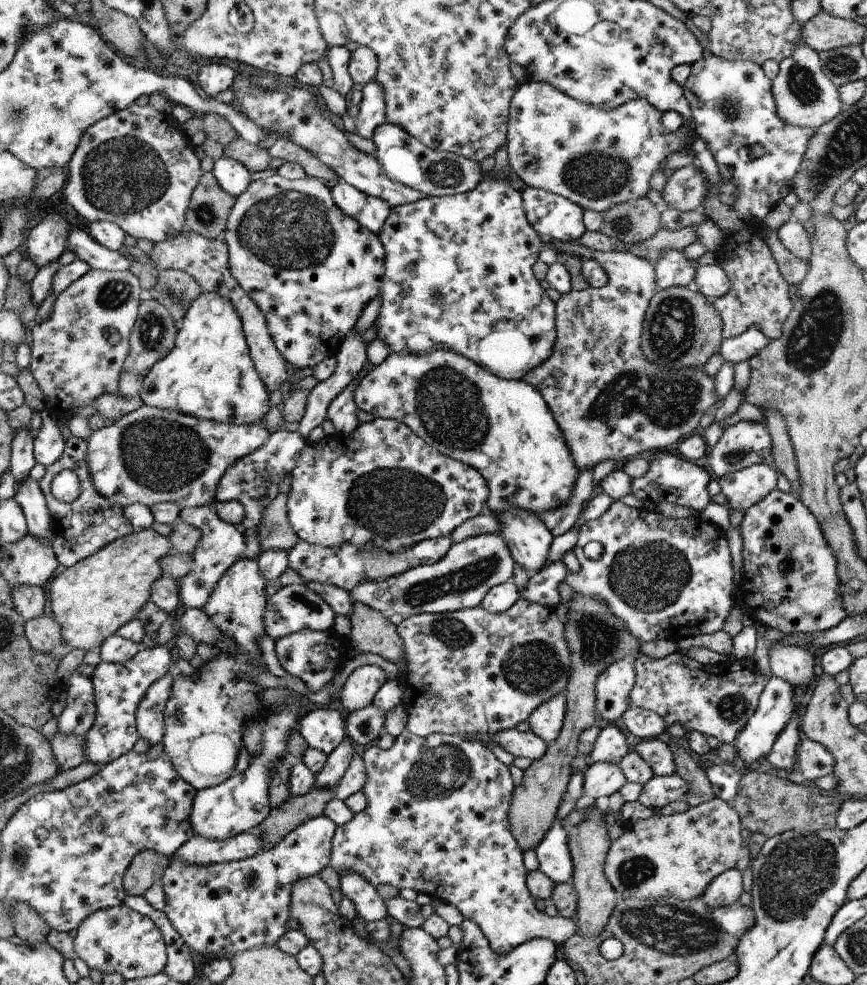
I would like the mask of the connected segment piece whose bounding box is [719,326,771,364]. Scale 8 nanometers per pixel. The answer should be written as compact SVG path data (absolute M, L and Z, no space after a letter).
M750 326L740 336L730 338L730 340L723 339L719 353L724 358L724 363L737 364L741 361L749 361L756 354L760 354L770 344L770 341L758 330L758 327Z

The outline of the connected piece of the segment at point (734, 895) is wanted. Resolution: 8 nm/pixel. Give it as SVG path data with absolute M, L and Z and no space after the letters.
M730 869L714 878L702 894L702 902L710 908L727 907L738 901L744 891L743 871Z

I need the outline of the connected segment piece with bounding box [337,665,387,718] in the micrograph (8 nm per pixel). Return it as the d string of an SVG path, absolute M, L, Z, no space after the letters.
M380 666L356 668L343 685L337 706L351 718L357 710L372 705L374 695L386 681Z

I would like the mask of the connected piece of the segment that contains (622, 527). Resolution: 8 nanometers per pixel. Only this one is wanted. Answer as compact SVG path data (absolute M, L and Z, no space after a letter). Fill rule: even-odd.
M614 501L600 518L590 520L581 526L573 553L580 563L580 570L576 573L569 571L565 582L572 586L573 592L578 592L578 594L588 596L588 598L594 598L594 600L610 606L612 614L618 616L624 626L628 628L628 632L638 638L642 643L662 639L678 642L689 636L714 634L715 632L722 631L722 626L724 626L730 610L734 608L735 598L732 594L734 592L734 568L732 568L732 556L730 555L725 531L719 529L714 524L710 524L710 522L706 522L706 518L702 518L701 516L698 518L694 518L693 515L690 515L688 518L669 518L645 507L637 509L626 506L621 501ZM593 541L599 542L603 549L597 560L587 558L584 554L584 546Z

